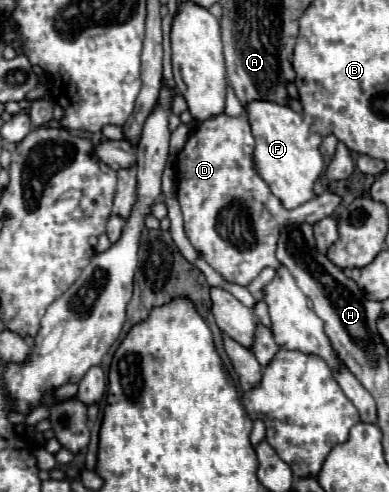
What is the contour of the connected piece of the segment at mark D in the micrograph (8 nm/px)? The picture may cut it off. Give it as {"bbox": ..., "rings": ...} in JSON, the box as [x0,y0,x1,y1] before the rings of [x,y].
{"bbox":[178,113,340,285],"rings":[[[222,113],[202,121],[178,153],[178,169],[178,203],[190,243],[210,267],[238,285],[250,285],[264,267],[282,267],[276,259],[276,241],[284,225],[314,225],[340,205],[338,195],[324,191],[292,211],[282,207],[256,171],[254,137],[246,113],[240,117]]]}

